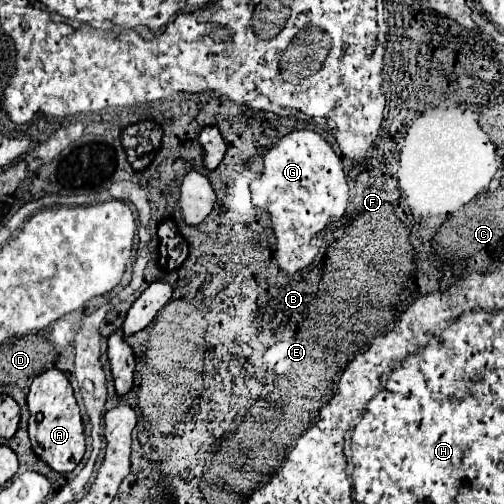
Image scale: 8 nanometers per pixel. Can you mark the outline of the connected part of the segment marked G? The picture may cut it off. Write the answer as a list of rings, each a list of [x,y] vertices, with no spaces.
[[[293,130],[281,136],[263,154],[263,174],[251,182],[251,200],[269,212],[275,232],[275,260],[287,276],[309,266],[317,256],[323,230],[343,216],[347,184],[341,158],[311,130]]]

